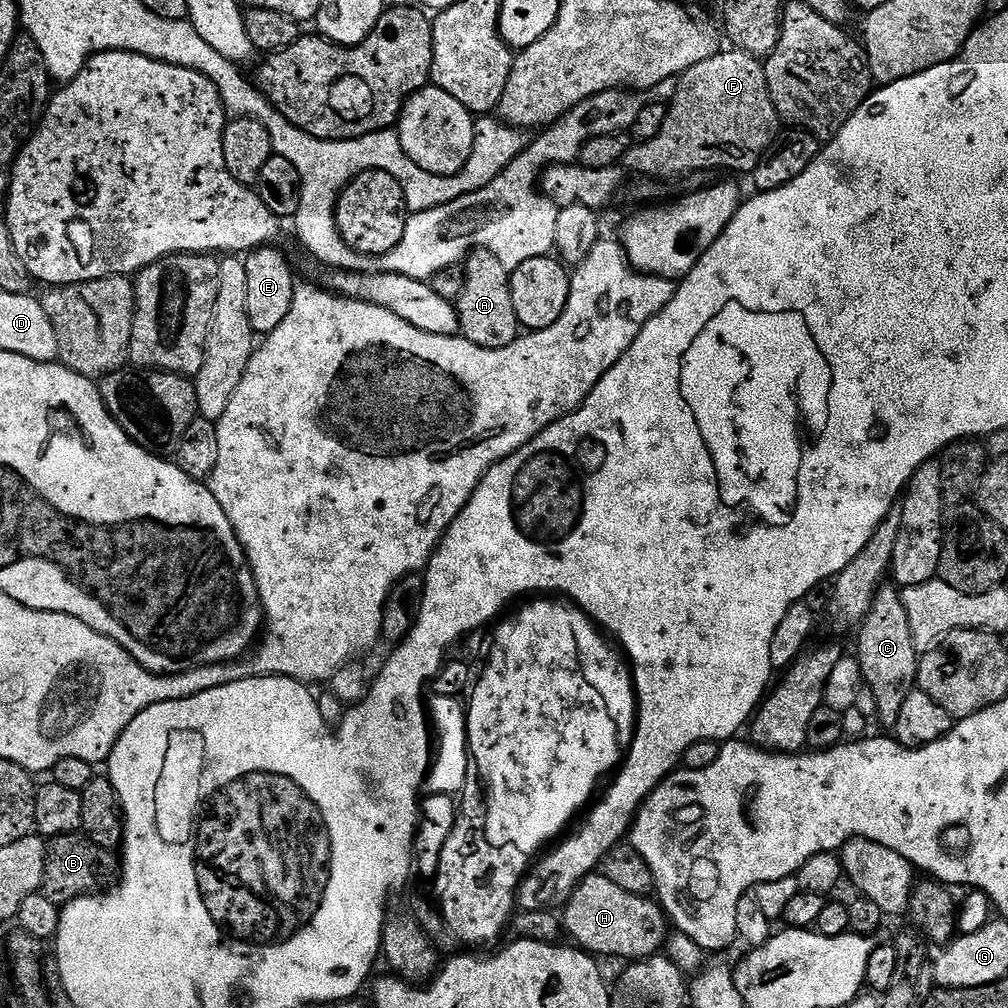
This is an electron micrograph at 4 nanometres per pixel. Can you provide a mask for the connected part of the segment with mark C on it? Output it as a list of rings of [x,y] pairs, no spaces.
[[[885,586],[878,590],[864,623],[859,625],[859,632],[858,659],[864,675],[864,684],[870,690],[870,694],[874,694],[875,719],[881,720],[888,730],[895,729],[898,713],[906,702],[906,694],[910,694],[917,687],[916,672],[920,668],[920,656],[912,641],[910,618],[906,618],[904,613],[904,602],[899,587]]]

